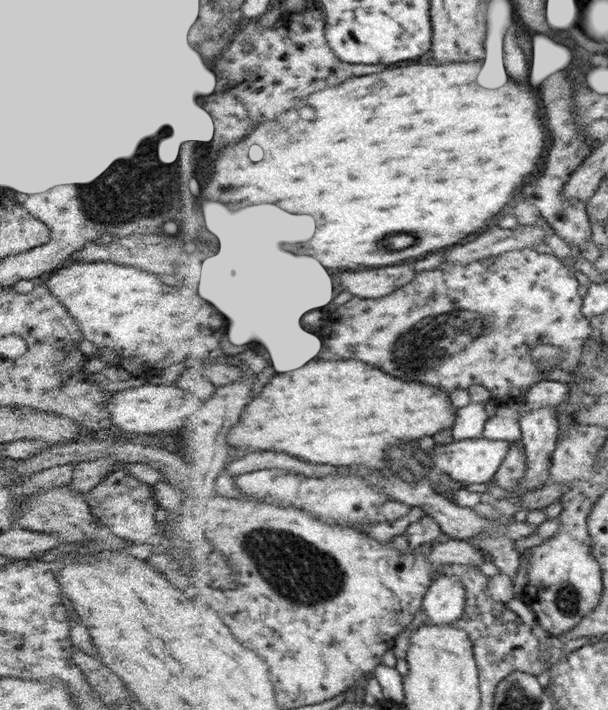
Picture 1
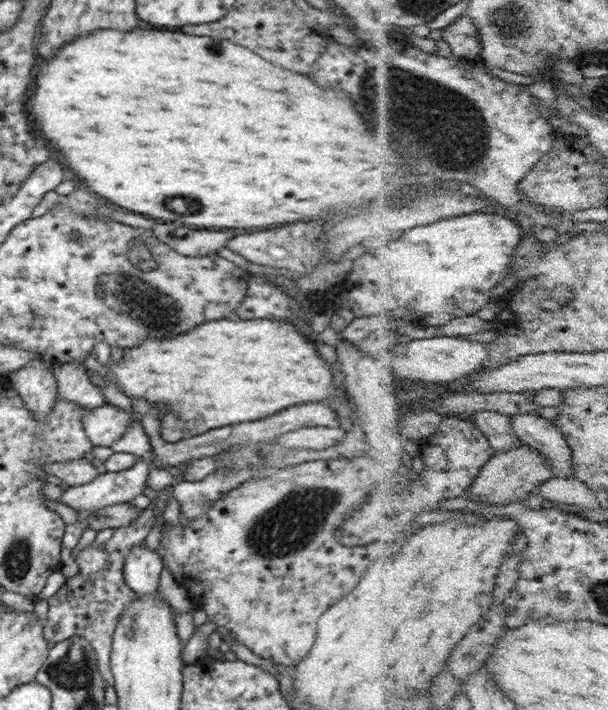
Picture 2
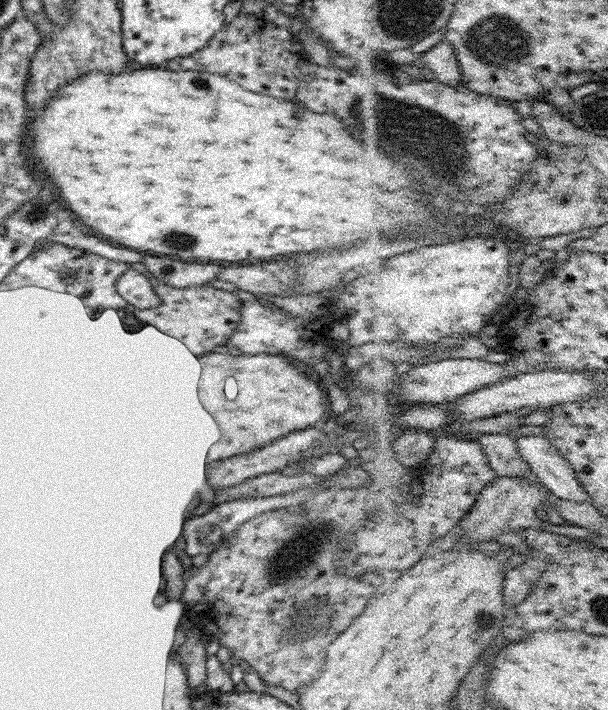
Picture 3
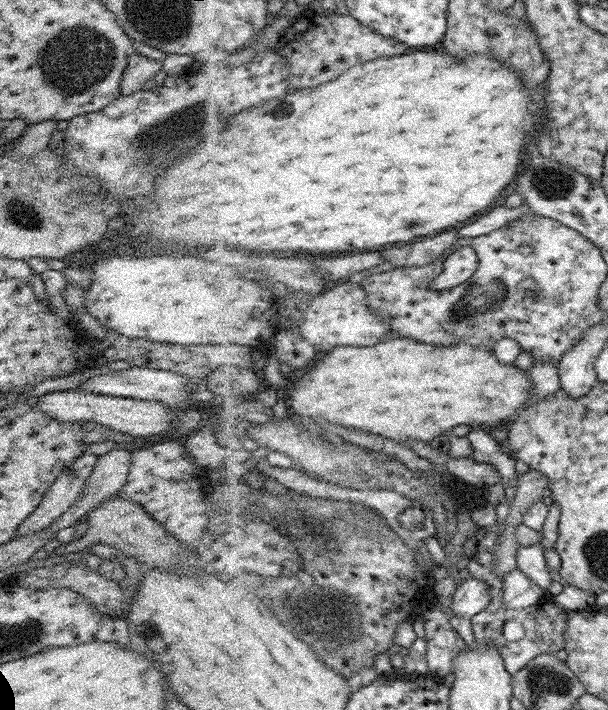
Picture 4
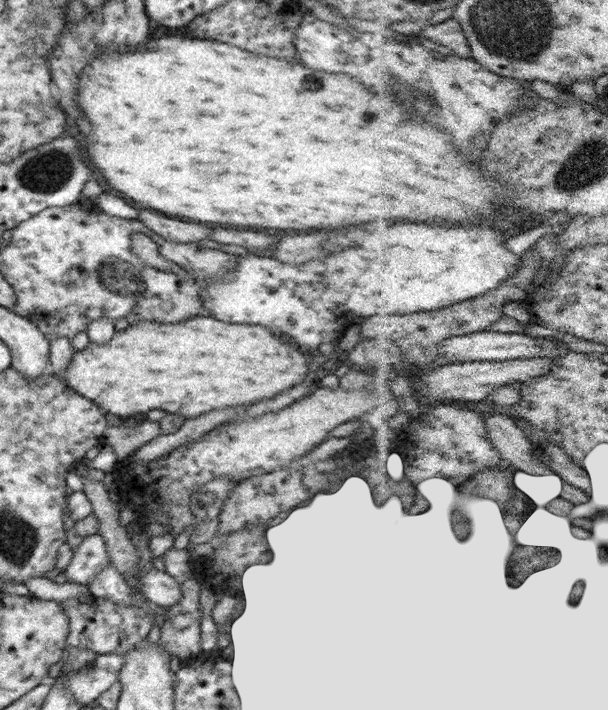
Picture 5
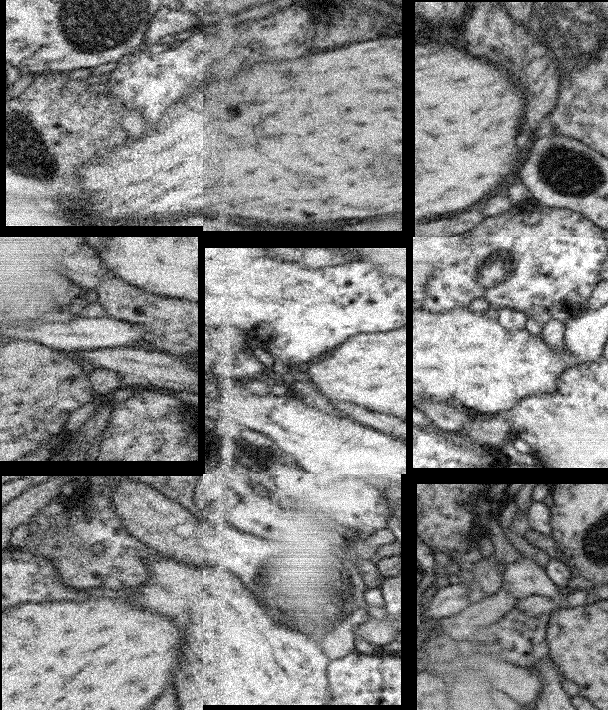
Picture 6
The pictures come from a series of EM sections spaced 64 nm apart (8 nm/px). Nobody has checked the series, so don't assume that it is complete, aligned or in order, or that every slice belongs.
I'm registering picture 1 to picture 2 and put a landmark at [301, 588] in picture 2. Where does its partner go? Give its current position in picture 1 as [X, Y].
[284, 631]

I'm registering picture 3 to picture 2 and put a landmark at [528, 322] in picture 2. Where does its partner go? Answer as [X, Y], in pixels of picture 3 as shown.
[525, 343]

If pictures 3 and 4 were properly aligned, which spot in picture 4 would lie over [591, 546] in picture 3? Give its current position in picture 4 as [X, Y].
[34, 569]

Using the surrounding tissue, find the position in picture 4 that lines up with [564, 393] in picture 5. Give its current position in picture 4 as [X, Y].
[47, 433]

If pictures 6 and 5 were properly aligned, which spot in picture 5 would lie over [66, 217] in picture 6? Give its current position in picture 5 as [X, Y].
[546, 228]

